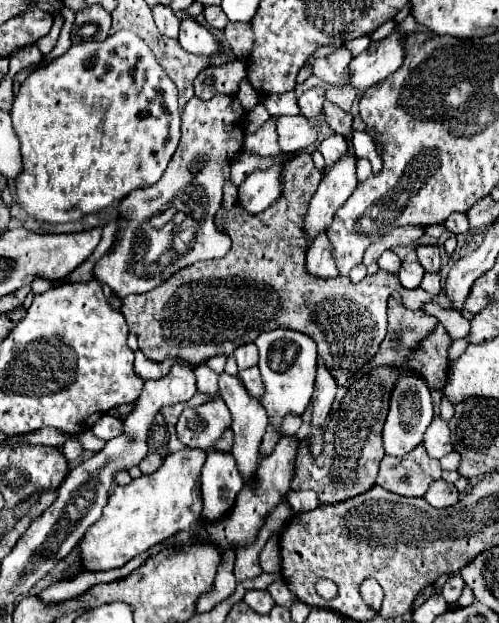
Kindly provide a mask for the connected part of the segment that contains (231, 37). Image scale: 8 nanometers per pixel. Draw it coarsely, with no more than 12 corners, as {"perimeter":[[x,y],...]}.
{"perimeter":[[229,23],[223,29],[237,59],[255,43],[251,23]]}

